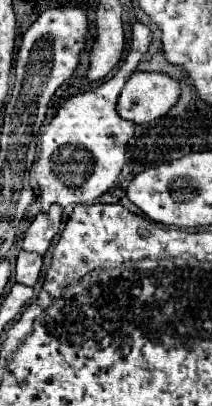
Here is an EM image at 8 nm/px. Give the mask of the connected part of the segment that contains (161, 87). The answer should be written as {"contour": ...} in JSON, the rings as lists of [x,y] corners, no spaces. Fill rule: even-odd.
{"contour":[[[137,71],[125,83],[117,111],[121,117],[127,117],[137,125],[149,123],[167,115],[167,111],[177,103],[179,93],[179,81],[167,73]]]}

